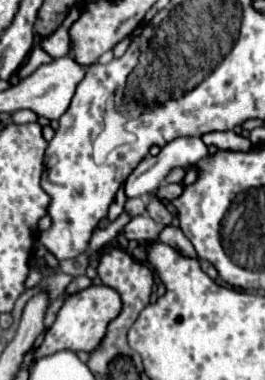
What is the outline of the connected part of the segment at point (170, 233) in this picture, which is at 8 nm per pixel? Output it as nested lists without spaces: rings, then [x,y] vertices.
[[[166,225],[162,231],[160,231],[160,237],[158,237],[162,243],[168,243],[172,247],[176,247],[176,251],[180,251],[182,255],[188,255],[188,257],[196,257],[196,251],[192,247],[192,243],[186,239],[186,235],[180,231],[180,227],[174,227],[174,225]]]

